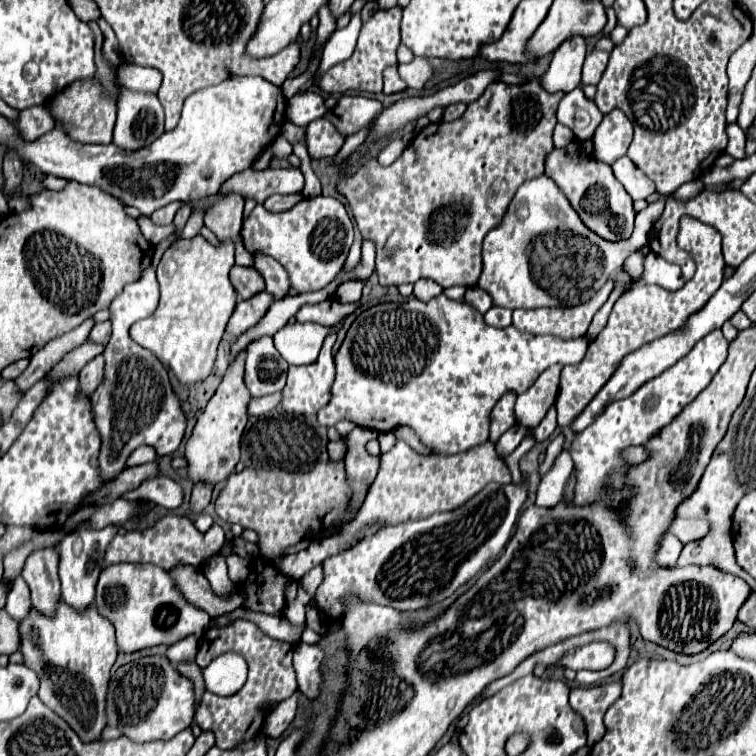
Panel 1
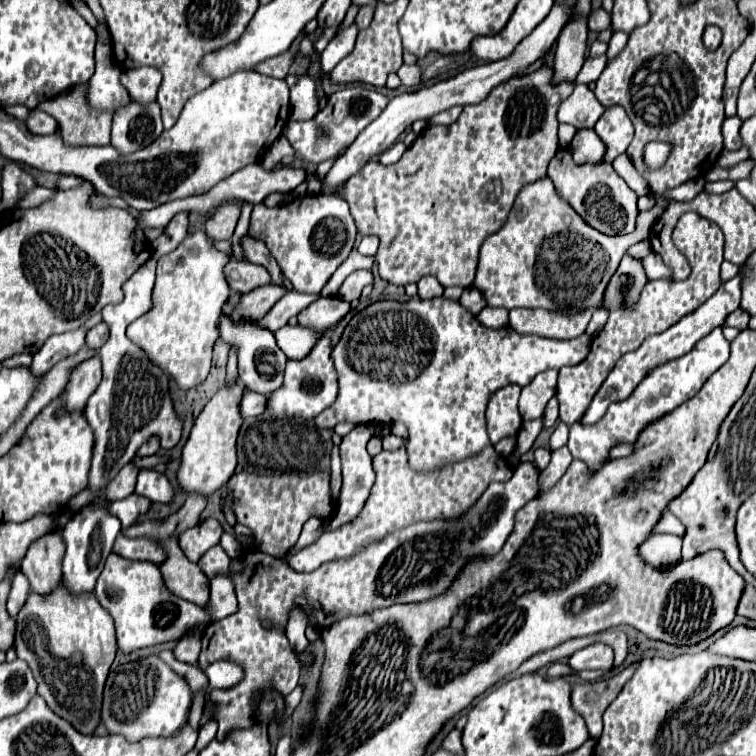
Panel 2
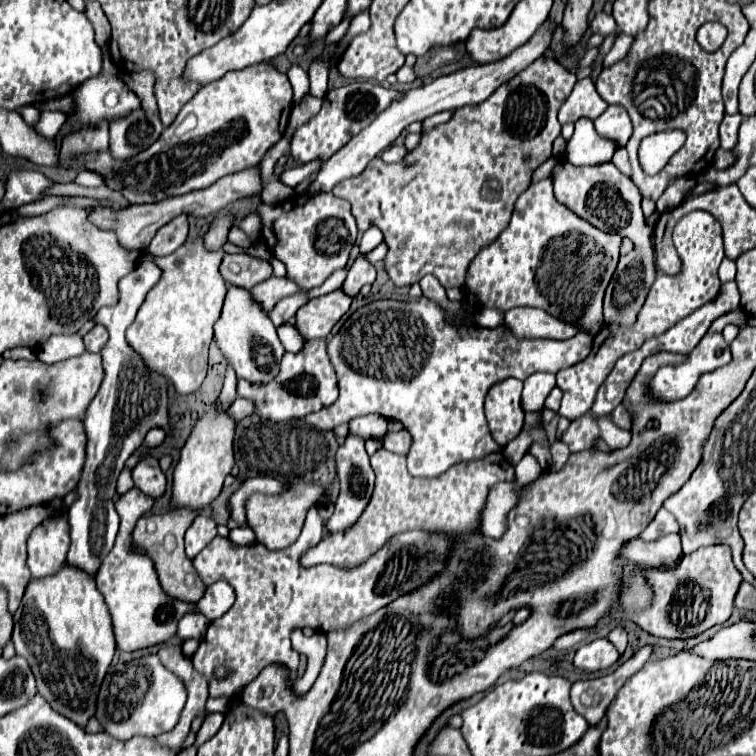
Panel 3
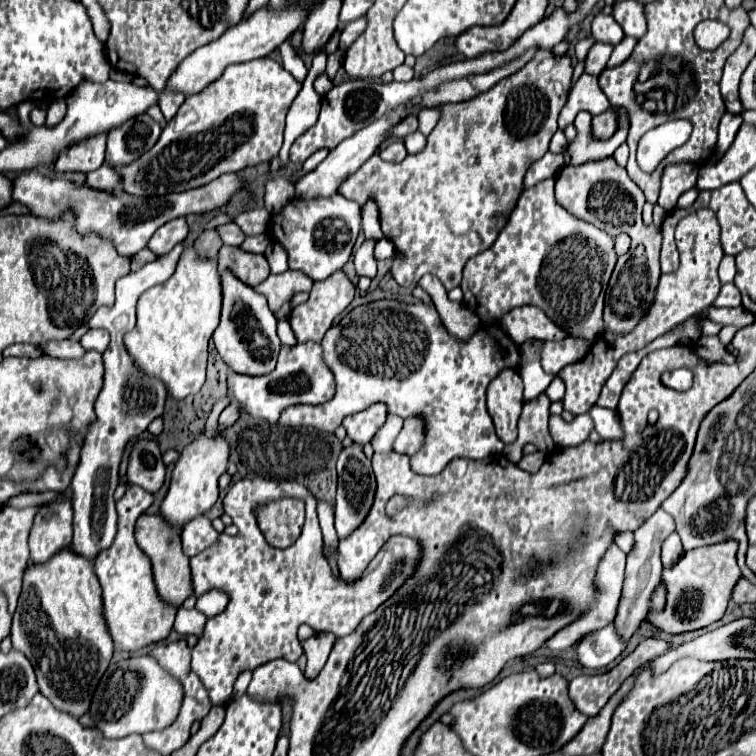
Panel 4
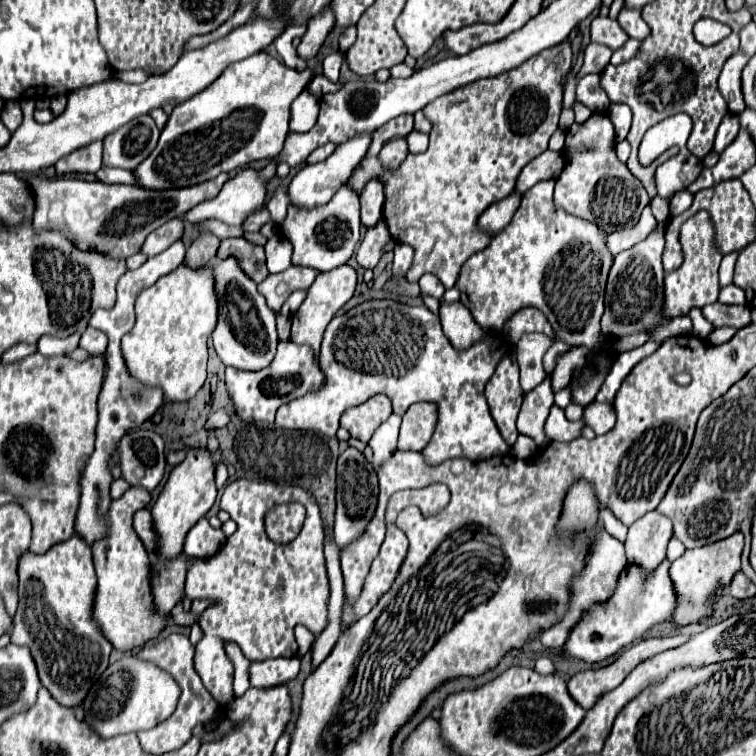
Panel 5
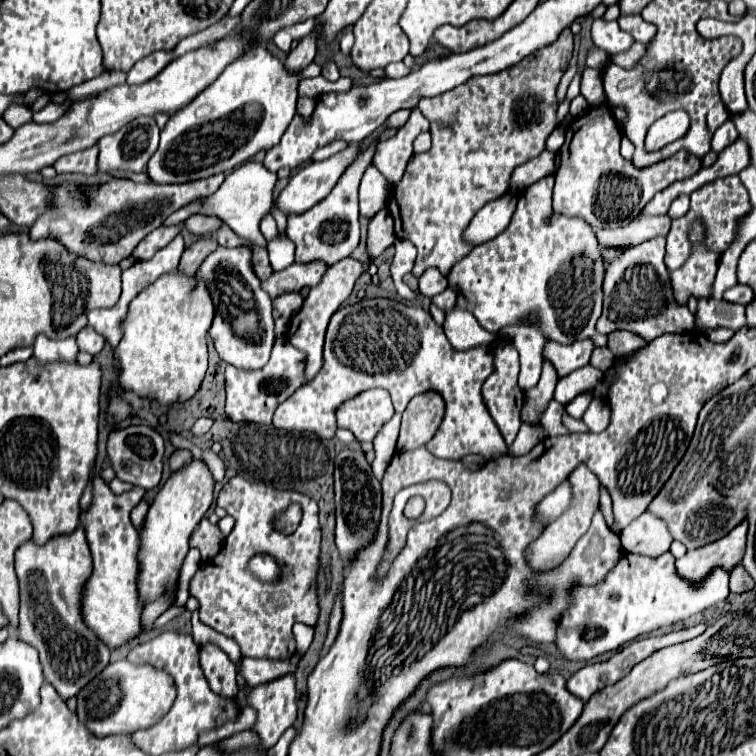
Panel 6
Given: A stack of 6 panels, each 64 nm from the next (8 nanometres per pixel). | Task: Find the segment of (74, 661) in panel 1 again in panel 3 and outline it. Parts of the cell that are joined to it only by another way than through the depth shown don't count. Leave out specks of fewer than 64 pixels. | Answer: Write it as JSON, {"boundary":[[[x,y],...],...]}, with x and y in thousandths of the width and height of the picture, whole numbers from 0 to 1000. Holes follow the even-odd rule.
{"boundary":[[[82,751],[74,762],[66,762],[63,767],[40,767],[29,799],[19,812],[16,839],[21,865],[34,870],[42,884],[42,892],[50,902],[50,918],[61,923],[74,942],[79,942],[106,963],[114,963],[116,952],[127,942],[130,913],[153,860],[146,810],[127,778],[127,770],[114,765],[116,762],[106,762],[106,757],[95,757],[95,751]]]}

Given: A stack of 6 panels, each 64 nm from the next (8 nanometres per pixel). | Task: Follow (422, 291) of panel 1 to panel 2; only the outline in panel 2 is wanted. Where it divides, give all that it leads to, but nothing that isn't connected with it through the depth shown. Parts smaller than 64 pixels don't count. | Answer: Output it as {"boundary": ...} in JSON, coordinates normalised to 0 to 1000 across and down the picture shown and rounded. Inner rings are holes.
{"boundary":[[[563,365],[563,368],[553,370],[550,378],[553,378],[553,392],[556,392],[558,397],[585,392],[585,386],[587,386],[587,381],[582,378],[582,373],[579,373],[577,368],[571,368],[571,365]]]}

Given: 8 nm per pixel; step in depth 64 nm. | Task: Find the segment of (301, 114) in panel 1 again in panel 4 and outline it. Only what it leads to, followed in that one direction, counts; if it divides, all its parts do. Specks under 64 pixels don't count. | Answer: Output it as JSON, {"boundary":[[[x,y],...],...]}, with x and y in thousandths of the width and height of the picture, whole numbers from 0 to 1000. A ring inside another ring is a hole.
{"boundary":[[[376,56],[370,61],[370,71],[373,71],[376,91],[384,95],[399,111],[406,101],[407,93],[398,75],[384,63],[384,56]]]}

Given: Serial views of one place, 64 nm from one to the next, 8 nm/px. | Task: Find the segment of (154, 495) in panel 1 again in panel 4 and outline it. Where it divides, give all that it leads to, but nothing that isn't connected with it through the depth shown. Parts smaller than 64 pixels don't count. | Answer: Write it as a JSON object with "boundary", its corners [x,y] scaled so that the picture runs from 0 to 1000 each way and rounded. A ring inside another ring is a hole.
{"boundary":[[[185,577],[177,582],[172,595],[172,616],[169,616],[169,638],[188,643],[193,651],[204,653],[217,640],[220,619],[214,614],[214,601],[209,595],[206,579]]]}

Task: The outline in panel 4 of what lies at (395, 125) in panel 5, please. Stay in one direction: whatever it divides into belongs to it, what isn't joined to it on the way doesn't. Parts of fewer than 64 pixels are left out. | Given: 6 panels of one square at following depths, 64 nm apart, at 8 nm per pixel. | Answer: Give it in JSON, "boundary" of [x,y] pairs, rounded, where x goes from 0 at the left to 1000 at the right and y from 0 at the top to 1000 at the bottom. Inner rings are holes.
{"boundary":[[[540,156],[540,159],[534,159],[532,164],[526,164],[526,167],[519,172],[519,180],[534,183],[534,180],[540,180],[540,177],[548,175],[548,172],[553,172],[553,159],[550,159],[550,156]]]}

